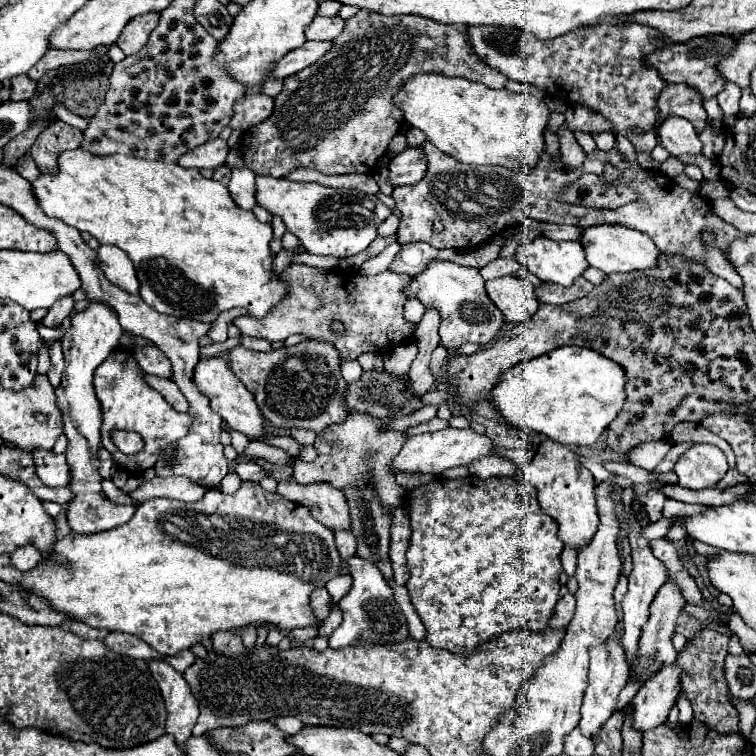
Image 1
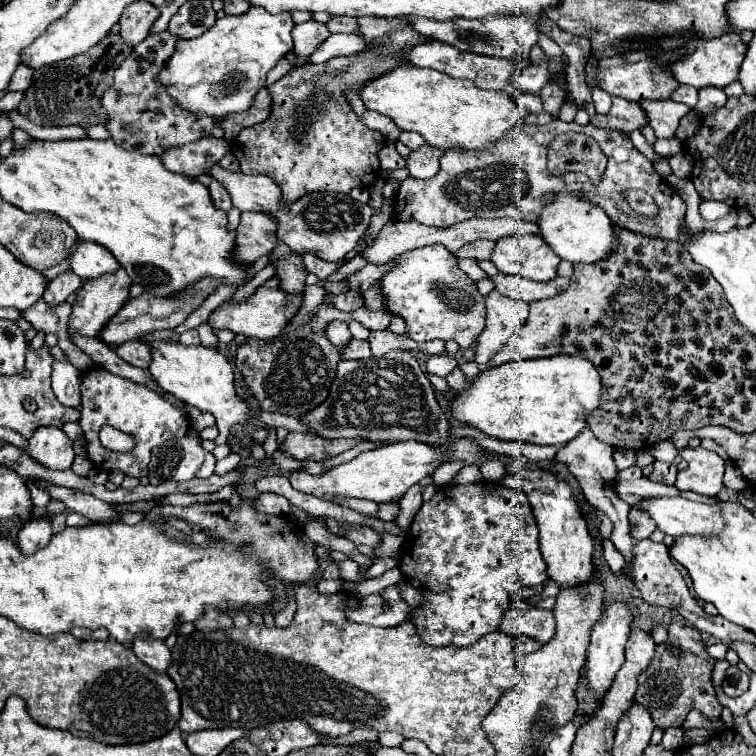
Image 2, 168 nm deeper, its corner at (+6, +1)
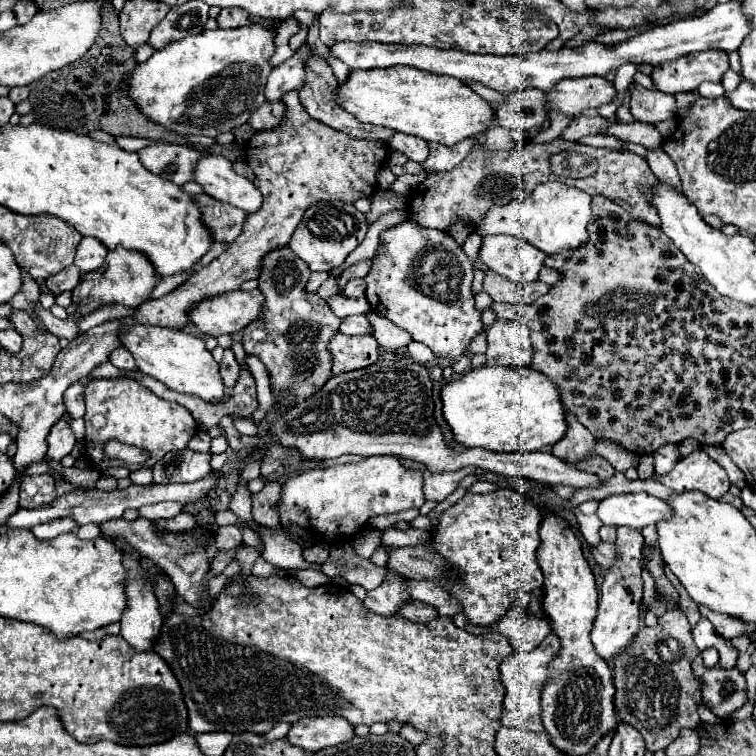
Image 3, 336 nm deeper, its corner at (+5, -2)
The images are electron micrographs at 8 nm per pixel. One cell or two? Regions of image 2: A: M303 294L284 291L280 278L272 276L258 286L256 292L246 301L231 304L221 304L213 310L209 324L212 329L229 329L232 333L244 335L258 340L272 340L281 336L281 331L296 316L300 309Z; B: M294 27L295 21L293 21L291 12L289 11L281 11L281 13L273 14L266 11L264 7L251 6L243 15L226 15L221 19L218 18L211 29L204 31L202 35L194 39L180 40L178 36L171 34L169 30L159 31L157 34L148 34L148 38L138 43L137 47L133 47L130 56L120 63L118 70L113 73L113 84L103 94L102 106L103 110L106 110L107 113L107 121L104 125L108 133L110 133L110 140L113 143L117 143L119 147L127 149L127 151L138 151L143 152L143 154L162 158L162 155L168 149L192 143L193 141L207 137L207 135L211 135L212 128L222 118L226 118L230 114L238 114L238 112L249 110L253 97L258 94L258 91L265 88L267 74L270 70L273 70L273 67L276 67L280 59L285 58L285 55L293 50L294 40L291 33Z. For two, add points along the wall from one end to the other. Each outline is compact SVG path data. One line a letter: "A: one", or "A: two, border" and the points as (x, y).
A: one
B: two, border (181, 41), (175, 45), (174, 51), (156, 78), (185, 110), (208, 114), (218, 122)

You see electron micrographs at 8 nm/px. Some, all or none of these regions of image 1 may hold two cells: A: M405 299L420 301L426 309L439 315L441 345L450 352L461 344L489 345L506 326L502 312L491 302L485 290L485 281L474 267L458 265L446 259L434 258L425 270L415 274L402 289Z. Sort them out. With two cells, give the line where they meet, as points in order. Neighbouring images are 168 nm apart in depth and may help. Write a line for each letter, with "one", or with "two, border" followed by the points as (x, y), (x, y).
A: one

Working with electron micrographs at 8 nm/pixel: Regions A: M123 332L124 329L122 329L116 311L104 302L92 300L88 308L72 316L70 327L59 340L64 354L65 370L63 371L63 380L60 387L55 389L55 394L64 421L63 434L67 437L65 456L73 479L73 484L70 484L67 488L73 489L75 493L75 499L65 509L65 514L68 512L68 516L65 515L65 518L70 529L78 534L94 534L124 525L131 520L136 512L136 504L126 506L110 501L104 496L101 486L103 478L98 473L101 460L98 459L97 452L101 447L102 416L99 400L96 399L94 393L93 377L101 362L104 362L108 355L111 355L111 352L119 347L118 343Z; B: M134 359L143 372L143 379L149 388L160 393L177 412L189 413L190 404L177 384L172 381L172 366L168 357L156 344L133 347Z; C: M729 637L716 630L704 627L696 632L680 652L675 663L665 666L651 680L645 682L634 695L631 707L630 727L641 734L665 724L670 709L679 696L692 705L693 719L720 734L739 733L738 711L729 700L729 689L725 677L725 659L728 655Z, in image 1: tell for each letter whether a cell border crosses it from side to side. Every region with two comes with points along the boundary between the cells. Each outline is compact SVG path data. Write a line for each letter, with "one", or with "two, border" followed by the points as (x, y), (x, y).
A: one
B: two, border (143, 373), (157, 375), (170, 378)
C: two, border (674, 664), (680, 668), (680, 687), (678, 691), (680, 695)

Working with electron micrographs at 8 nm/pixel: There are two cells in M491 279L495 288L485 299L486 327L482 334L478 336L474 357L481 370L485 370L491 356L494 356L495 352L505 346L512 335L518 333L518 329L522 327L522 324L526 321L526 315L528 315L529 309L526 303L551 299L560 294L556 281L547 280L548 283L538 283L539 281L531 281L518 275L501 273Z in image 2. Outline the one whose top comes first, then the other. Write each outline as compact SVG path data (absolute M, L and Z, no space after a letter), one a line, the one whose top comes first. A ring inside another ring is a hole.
M501 273L491 279L500 294L523 303L551 299L560 294L556 281L547 280L548 283L538 283L539 281L531 281L518 275Z
M496 288L485 299L486 327L478 336L475 361L485 370L491 356L507 344L512 335L526 321L528 305L523 301L507 298Z

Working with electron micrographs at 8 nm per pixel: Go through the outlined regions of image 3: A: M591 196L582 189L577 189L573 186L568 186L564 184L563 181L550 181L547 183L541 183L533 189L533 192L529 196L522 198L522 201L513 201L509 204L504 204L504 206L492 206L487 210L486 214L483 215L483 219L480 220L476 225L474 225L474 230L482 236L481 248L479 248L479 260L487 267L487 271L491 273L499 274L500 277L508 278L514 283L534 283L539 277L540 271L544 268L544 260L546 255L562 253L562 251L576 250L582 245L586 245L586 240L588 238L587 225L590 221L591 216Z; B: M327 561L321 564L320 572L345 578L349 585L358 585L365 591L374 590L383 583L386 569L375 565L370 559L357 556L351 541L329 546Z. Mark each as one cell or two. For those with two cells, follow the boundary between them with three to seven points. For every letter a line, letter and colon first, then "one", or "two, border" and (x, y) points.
A: two, border (483, 237), (496, 233), (514, 235), (534, 245), (545, 255)
B: one

